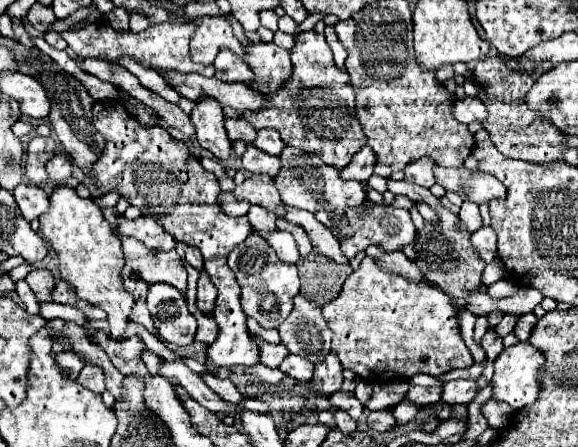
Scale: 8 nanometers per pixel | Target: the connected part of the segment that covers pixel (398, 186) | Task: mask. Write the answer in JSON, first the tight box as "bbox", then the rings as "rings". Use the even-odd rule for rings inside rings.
{"bbox":[388,179,484,305],"rings":[[[388,179],[388,191],[392,193],[398,193],[398,195],[408,195],[410,199],[414,201],[424,201],[428,203],[430,207],[436,209],[438,217],[440,217],[440,223],[438,225],[430,225],[426,223],[424,231],[418,233],[416,237],[416,245],[414,249],[418,251],[418,259],[416,263],[420,265],[420,269],[424,271],[428,283],[444,289],[450,297],[458,297],[458,303],[460,305],[466,305],[466,293],[470,289],[478,289],[482,285],[480,281],[480,275],[482,275],[482,269],[484,265],[478,261],[476,257],[476,251],[472,249],[470,245],[470,233],[466,231],[460,231],[456,229],[456,223],[458,223],[458,217],[454,213],[450,213],[448,209],[442,209],[438,205],[438,199],[424,187],[414,187],[410,185],[408,181],[394,181],[394,179]]]}

